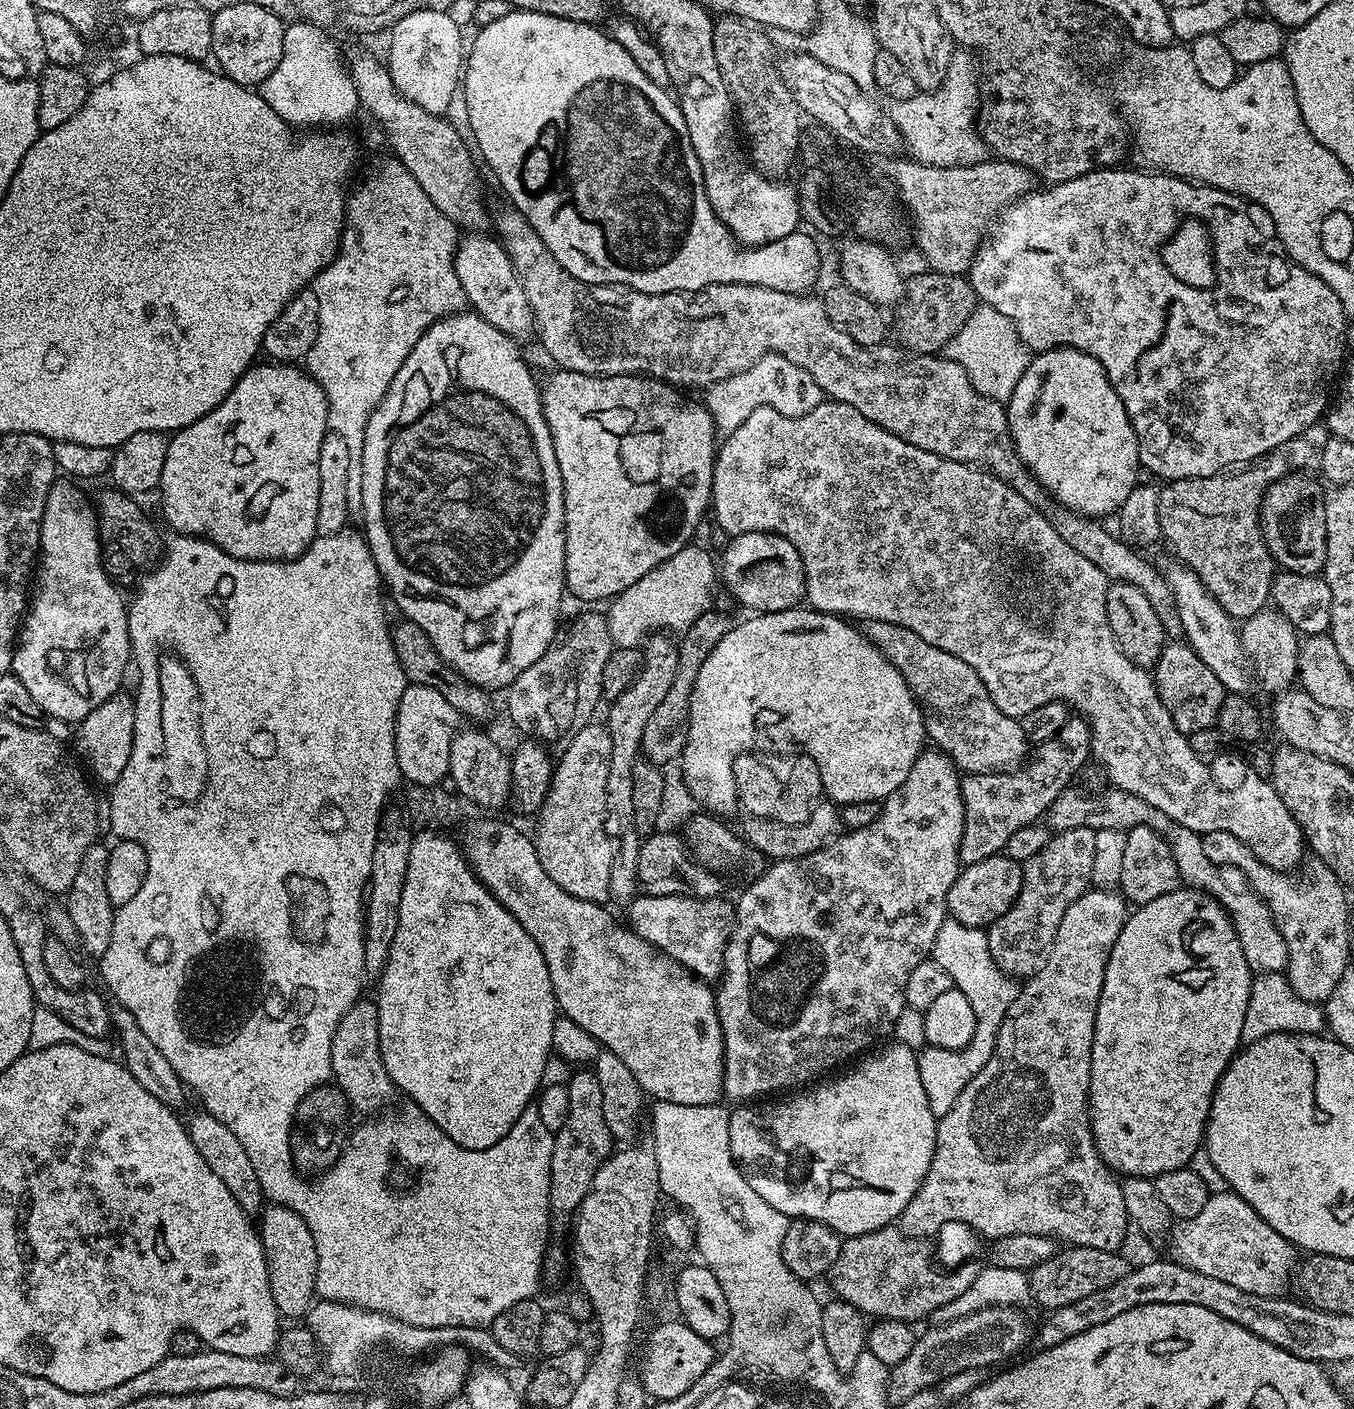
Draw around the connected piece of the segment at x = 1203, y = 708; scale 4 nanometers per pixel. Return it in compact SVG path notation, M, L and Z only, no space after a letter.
M1187 642L1165 643L1160 661L1154 665L1154 679L1162 706L1166 706L1174 726L1178 726L1180 732L1191 734L1215 725L1218 706L1222 706L1226 691L1222 682L1211 672L1210 666L1198 658L1196 651Z

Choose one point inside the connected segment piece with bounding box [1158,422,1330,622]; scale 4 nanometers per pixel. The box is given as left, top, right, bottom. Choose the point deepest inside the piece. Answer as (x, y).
(1212, 524)

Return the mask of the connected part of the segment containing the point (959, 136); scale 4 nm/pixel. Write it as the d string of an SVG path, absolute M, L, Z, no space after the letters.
M964 68L960 76L956 75L949 75L939 90L899 101L900 113L894 116L896 126L906 148L913 152L909 153L921 164L953 168L959 164L981 164L989 155L985 137L976 133L976 103L980 92L972 81L972 72Z

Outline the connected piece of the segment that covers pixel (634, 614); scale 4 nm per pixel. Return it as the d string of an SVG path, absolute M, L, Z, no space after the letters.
M693 542L678 550L678 554L650 570L650 574L634 582L634 586L607 605L608 629L615 647L637 647L641 643L640 636L647 637L648 630L656 626L673 628L676 634L683 634L703 612L709 611L712 583L718 580L718 564L698 544Z

